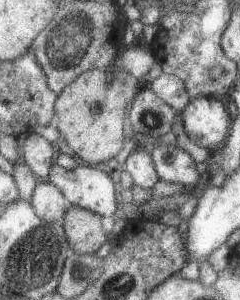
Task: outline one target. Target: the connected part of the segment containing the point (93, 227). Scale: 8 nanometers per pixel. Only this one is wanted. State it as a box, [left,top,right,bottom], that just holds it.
[66,205,110,254]

